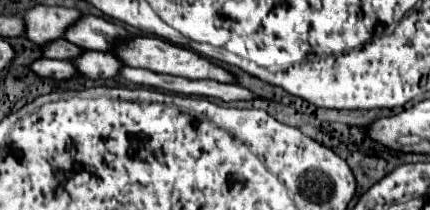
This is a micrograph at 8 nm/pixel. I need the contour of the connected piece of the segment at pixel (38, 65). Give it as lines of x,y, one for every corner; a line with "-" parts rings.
35,59
29,65
31,71
35,71
35,75
39,77
51,77
51,79
69,79
73,77
77,71
75,67
71,67
69,61
61,61
61,59

